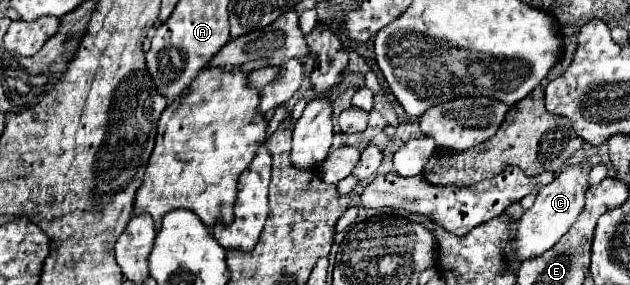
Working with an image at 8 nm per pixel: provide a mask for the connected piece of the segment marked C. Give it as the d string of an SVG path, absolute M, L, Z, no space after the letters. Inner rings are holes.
M585 159L577 165L569 165L549 185L541 187L533 207L525 211L525 215L519 219L519 225L517 225L515 251L517 251L519 261L545 253L563 237L563 233L569 231L569 227L575 223L575 219L581 215L581 209L585 207L585 191L589 185L589 173L591 173L591 161Z

